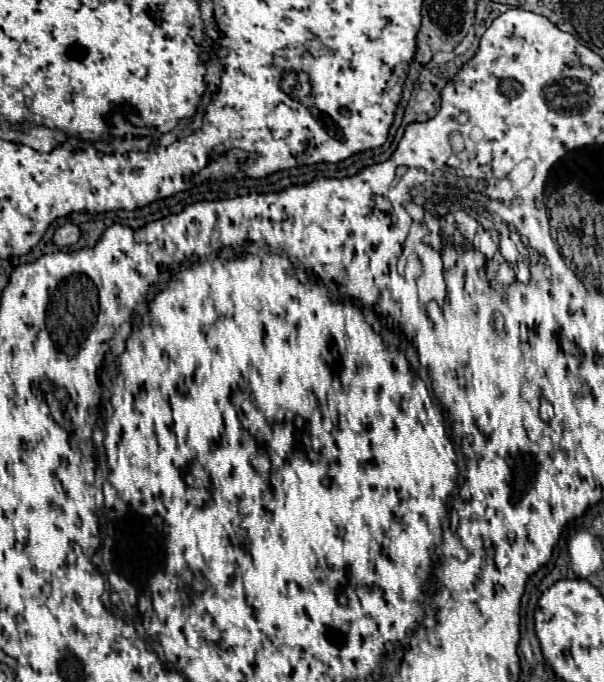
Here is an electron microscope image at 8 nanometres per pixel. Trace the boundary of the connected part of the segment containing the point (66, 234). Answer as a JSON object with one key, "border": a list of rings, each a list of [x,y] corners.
{"border":[[[65,224],[65,226],[61,226],[61,228],[55,230],[53,240],[59,246],[73,246],[79,240],[79,228],[75,224]]]}

